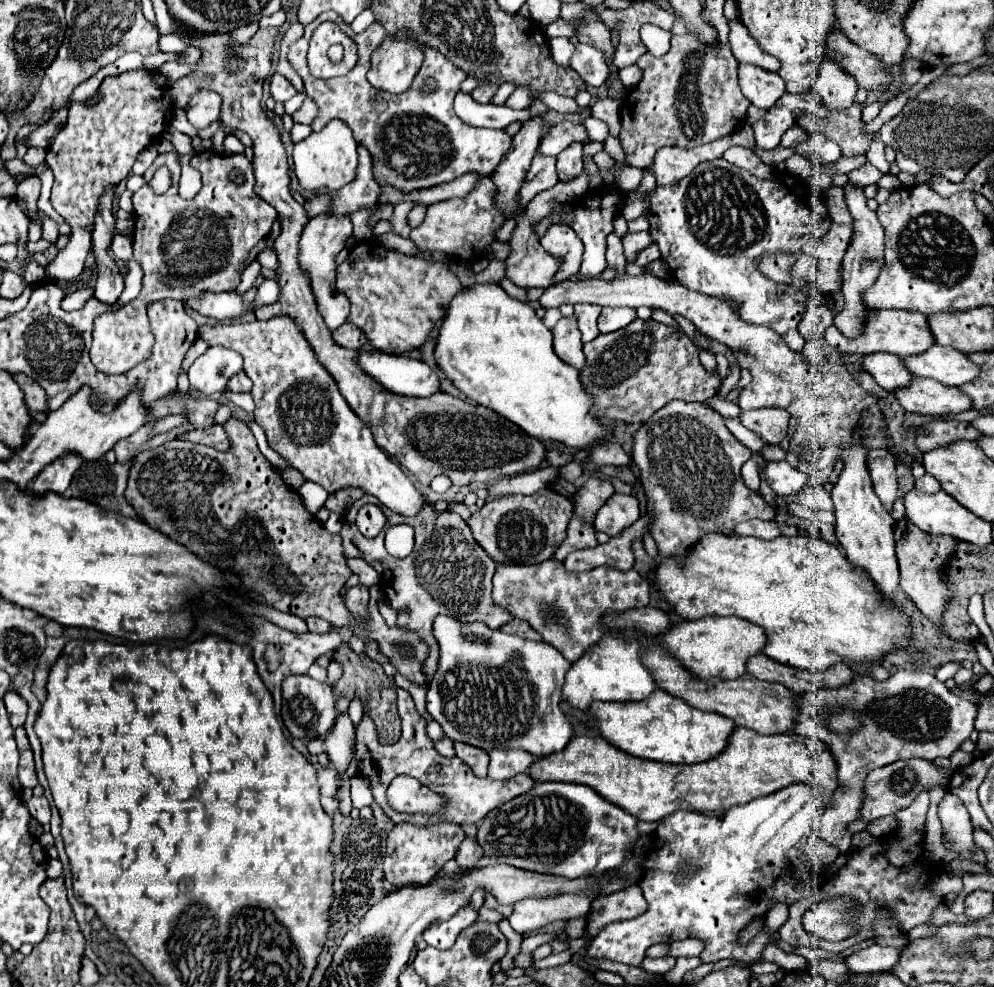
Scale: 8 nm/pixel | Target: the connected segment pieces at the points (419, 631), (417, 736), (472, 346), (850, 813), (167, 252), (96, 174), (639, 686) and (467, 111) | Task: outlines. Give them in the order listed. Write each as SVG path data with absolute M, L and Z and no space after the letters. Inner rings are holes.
M365 494L357 502L353 502L345 514L345 524L341 530L345 556L353 558L359 556L365 562L381 562L383 564L383 580L381 590L389 598L393 610L409 608L409 616L397 616L399 628L409 628L409 632L415 632L425 644L429 646L429 656L423 664L423 672L427 678L433 678L437 668L437 642L431 634L431 624L437 614L449 614L459 618L461 622L475 622L481 620L489 628L501 628L501 624L513 620L513 616L497 608L491 602L491 578L495 574L497 564L487 556L487 552L473 540L469 524L459 514L449 514L447 510L441 514L435 510L435 506L425 498L425 504L421 508L421 514L417 516L397 516L395 512L384 507L378 499L370 494ZM365 504L381 505L387 516L386 527L398 524L409 524L415 530L415 548L407 558L395 558L385 550L383 538L365 538L357 524L355 516L361 506Z
M395 686L397 690L397 698L399 698L399 706L401 706L401 720L403 720L403 736L399 740L399 746L383 746L379 742L377 736L377 728L373 724L371 714L365 710L363 718L357 726L357 742L355 742L355 756L357 756L357 764L359 764L359 776L369 784L375 802L383 808L383 812L395 822L395 824L417 824L419 828L429 828L433 824L441 824L441 822L455 822L455 824L475 824L479 820L483 820L493 808L497 808L499 804L527 792L535 782L531 780L529 774L517 774L509 780L493 780L489 776L479 778L473 776L473 770L459 760L457 756L453 758L443 758L439 752L435 752L433 740L427 736L427 722L417 714L413 698L407 690ZM397 774L409 774L413 778L417 778L421 784L425 784L427 788L431 788L433 792L439 792L443 796L449 798L449 808L443 814L437 816L423 816L423 814L401 814L395 812L385 798L385 790L389 786L389 782L397 776Z
M473 284L457 292L439 328L435 362L467 398L505 416L537 440L555 440L569 448L581 448L607 434L607 428L589 414L593 402L579 382L579 372L557 360L551 330L527 302L511 298L499 284Z
M897 670L889 680L877 682L873 678L853 680L849 686L835 690L817 690L801 696L801 712L795 722L795 734L813 736L825 742L839 766L839 790L833 794L833 804L821 816L819 836L845 854L851 848L851 832L845 830L847 822L857 820L863 800L863 780L879 766L887 766L901 758L951 756L973 732L973 702L953 694L933 674L917 670ZM835 706L853 706L861 718L861 730L849 738L831 734L827 728L827 712Z
M203 150L191 158L191 166L203 176L203 188L191 200L181 198L177 192L181 176L177 152L159 154L143 174L145 184L133 194L133 254L145 274L139 296L145 298L145 302L149 300L149 304L165 298L185 300L203 290L235 290L241 282L245 258L259 240L269 236L271 226L277 220L275 208L257 198L253 192L253 168L245 154L223 156L215 150ZM163 164L171 170L173 184L163 196L157 196L147 182ZM233 170L243 174L243 184L235 184L229 178Z
M139 68L117 76L107 76L95 104L71 102L69 118L63 130L47 148L47 164L55 174L51 204L71 226L69 244L59 250L45 272L53 280L73 280L83 272L83 264L91 250L91 228L99 200L107 188L117 186L129 176L131 166L141 150L155 144L173 116L173 98L169 88L161 86L151 70Z
M605 634L593 648L585 650L585 654L571 664L565 686L563 686L563 700L567 700L571 706L583 710L589 708L593 700L645 700L653 694L653 690L659 688L653 674L649 674L649 668L639 658L639 652L643 650L641 640L629 640L625 636L617 634Z
M461 90L455 96L455 112L465 124L479 128L506 128L515 120L519 122L529 120L527 110L513 110L509 106L497 104L479 104Z

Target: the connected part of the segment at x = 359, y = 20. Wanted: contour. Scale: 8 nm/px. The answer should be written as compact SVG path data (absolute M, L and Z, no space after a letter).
M363 10L355 20L353 20L353 24L351 24L351 28L353 28L353 32L363 32L365 28L369 28L371 24L373 24L373 12L371 10Z

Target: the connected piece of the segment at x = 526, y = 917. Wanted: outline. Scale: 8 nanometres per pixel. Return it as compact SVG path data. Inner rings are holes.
M563 894L549 900L523 900L513 904L513 914L507 918L517 934L529 932L529 928L543 928L555 920L571 920L589 912L591 896Z

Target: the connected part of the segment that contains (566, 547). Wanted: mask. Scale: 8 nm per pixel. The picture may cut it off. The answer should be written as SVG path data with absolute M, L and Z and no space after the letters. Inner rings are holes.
M573 514L571 522L569 522L569 528L567 528L567 538L565 542L559 546L559 550L555 552L555 560L563 562L565 556L573 550L579 550L579 548L593 548L597 546L597 536L595 536L595 528L593 524L585 524L585 520L581 520L581 516Z

